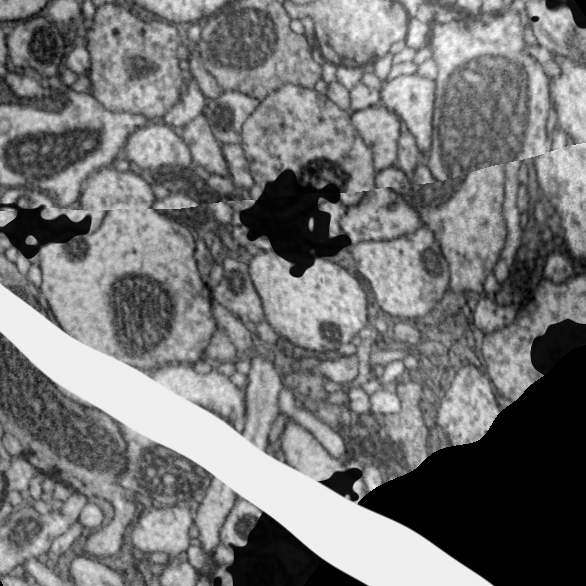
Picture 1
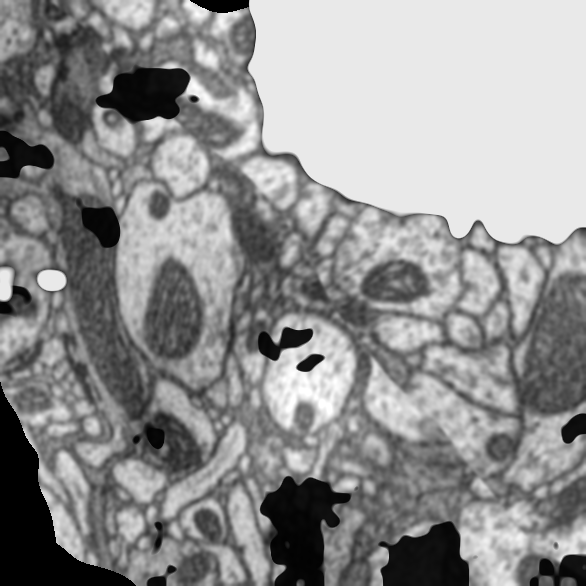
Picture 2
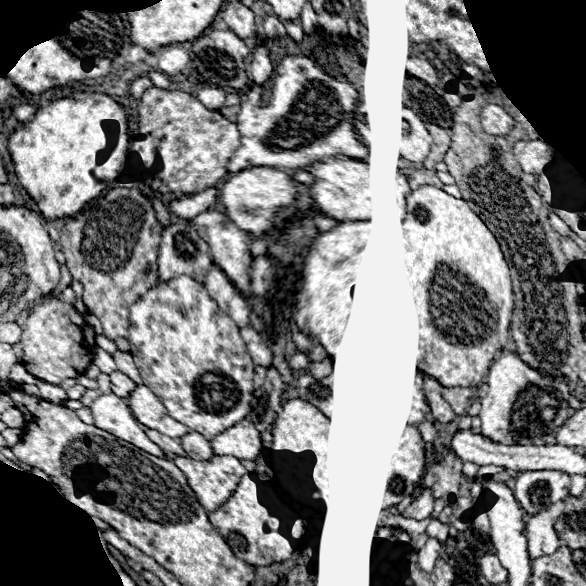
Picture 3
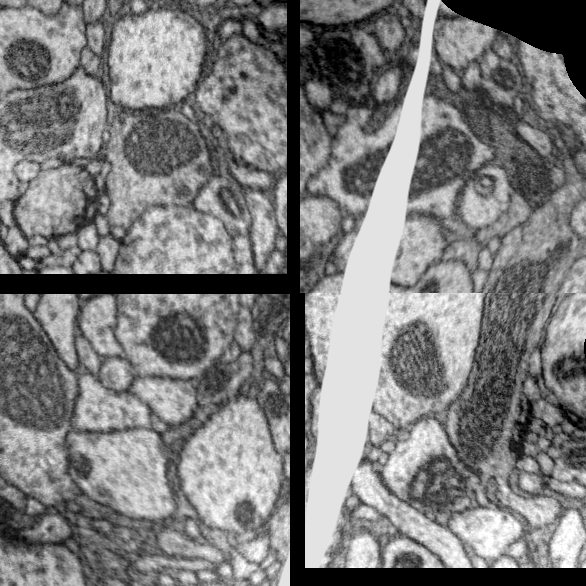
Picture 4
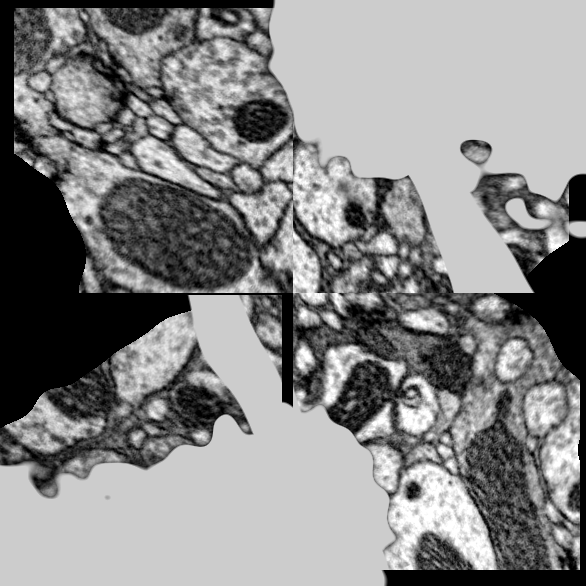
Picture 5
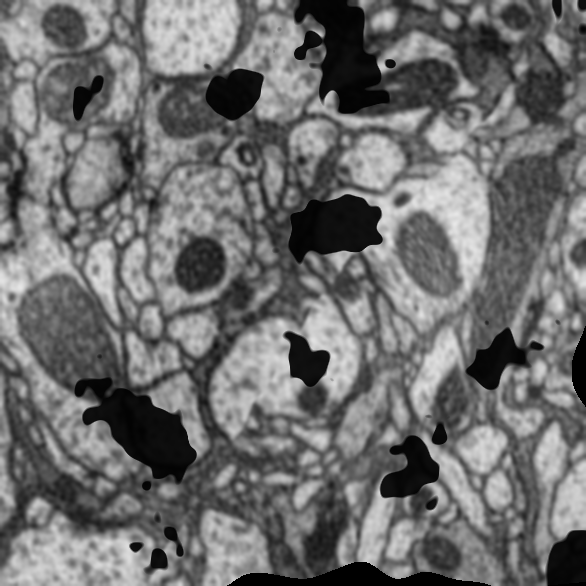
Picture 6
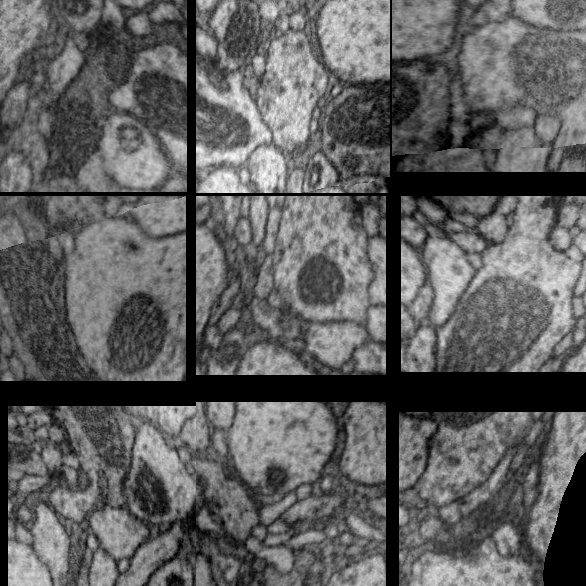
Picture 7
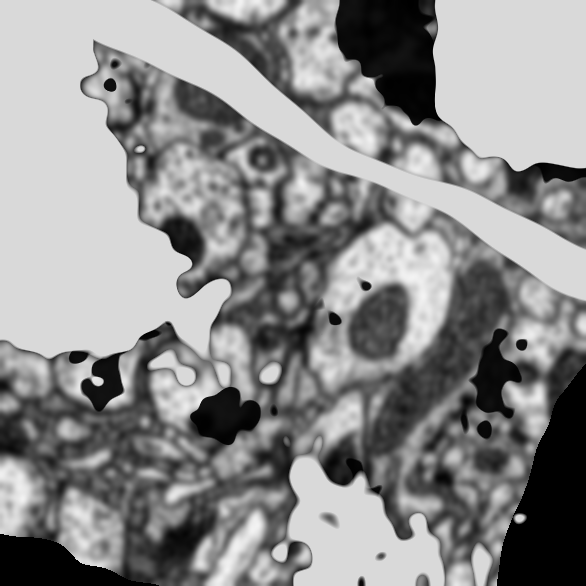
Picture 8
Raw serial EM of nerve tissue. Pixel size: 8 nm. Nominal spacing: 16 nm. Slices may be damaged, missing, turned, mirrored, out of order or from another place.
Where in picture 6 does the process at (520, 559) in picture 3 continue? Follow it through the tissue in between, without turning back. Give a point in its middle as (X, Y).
(376, 523)

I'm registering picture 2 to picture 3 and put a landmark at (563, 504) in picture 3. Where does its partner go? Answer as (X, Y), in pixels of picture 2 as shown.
(197, 545)

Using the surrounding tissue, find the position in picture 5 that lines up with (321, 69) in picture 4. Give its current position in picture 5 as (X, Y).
(190, 419)

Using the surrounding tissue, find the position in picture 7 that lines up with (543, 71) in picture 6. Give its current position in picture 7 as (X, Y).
(76, 98)

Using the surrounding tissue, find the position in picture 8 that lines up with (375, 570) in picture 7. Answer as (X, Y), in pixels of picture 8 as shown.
(73, 502)

